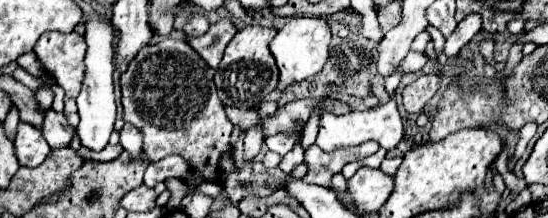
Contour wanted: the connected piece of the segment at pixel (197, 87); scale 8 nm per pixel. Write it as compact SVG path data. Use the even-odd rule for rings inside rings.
M165 37L153 45L143 47L143 51L139 51L139 55L135 55L135 59L127 65L127 71L123 71L121 105L123 121L135 125L143 133L143 151L151 161L159 161L167 155L181 155L201 181L221 185L221 195L225 195L227 191L223 187L223 171L219 167L219 161L225 153L233 153L233 145L229 139L233 127L225 115L221 99L217 97L213 75L215 69L209 67L185 41Z

